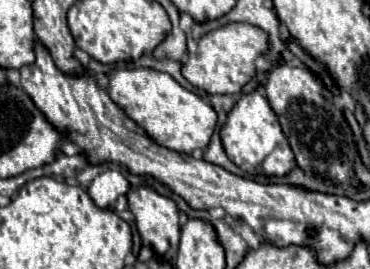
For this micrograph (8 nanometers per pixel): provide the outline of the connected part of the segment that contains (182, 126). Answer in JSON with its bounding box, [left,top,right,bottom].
[108,68,218,154]

